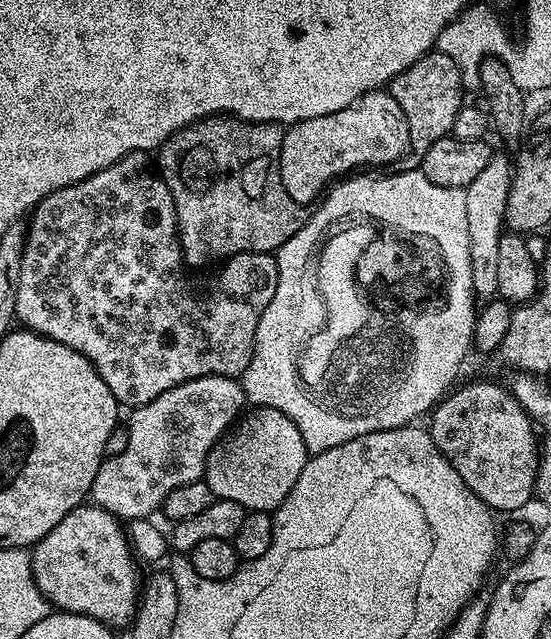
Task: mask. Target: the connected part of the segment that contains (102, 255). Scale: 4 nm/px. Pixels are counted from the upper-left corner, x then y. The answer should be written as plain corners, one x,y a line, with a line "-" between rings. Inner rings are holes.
139,150
122,156
110,168
102,168
94,172
86,180
78,184
70,184
50,196
46,196
31,211
28,222
28,239
22,256
22,280
18,280
18,304
16,316
21,327
30,329
43,338
58,340
58,344
66,344
66,348
74,348
74,352
82,352
86,360
94,364
98,376
106,380
106,388
114,392
117,403
121,407
135,408
150,404
162,392
175,386
181,386
202,376
226,376
239,379
244,369
250,364
252,353
256,347
258,320
262,320
262,312
266,312
266,304
274,300
274,294
268,298
260,298
260,302
252,302
248,294
240,294
240,286
210,286
202,280
200,290
168,290
168,278
185,278
189,274
186,269
184,253
180,251
180,236
176,224
176,209
170,196
170,188
160,177
151,153

